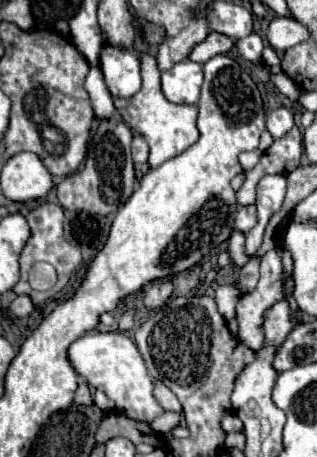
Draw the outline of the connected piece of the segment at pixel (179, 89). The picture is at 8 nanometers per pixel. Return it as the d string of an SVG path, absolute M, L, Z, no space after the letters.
M190 59L176 63L172 69L162 73L162 91L172 103L196 105L202 87L202 65Z

